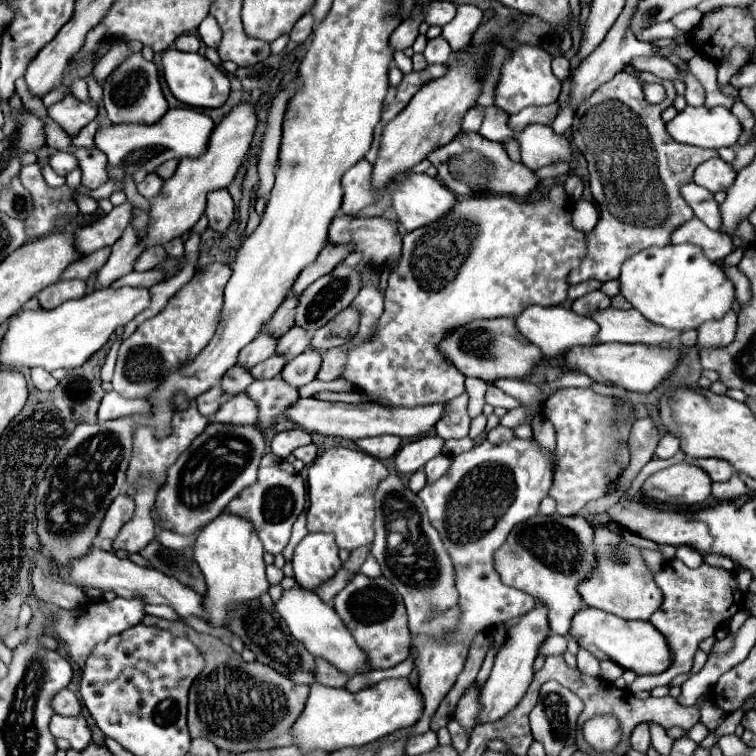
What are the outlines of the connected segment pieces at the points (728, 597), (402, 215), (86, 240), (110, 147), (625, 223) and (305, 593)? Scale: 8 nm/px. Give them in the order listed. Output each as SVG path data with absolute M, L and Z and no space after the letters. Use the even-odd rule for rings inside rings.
M680 559L668 561L658 573L656 583L664 593L662 605L650 617L650 623L666 637L666 643L672 653L672 665L658 675L642 675L638 677L630 689L636 691L652 691L658 685L670 685L670 681L680 675L688 673L694 661L694 653L698 643L716 633L724 621L728 621L739 609L742 608L742 592L736 587L736 579L732 573L708 565L700 565L696 569L688 569L682 565Z
M412 171L400 173L394 179L390 179L390 183L384 187L384 191L388 191L392 209L396 211L396 219L398 219L400 227L404 227L406 231L418 229L422 225L428 225L428 223L440 219L456 203L456 195L452 191L448 191L448 187L444 187L438 179L428 177L426 173L412 173Z
M126 201L118 207L114 207L108 215L100 217L92 225L86 225L86 227L74 231L76 247L84 255L90 255L90 253L98 251L100 247L114 245L120 239L120 235L124 233L124 229L128 227L128 221L132 221L132 217L134 217L134 205L132 203Z
M192 107L170 109L164 113L160 121L154 125L134 125L134 123L120 123L120 125L102 125L94 135L94 145L102 153L106 153L108 163L112 167L124 169L128 175L134 175L140 169L152 173L168 159L182 159L182 157L198 157L204 153L208 145L208 137L212 133L212 119Z
M618 73L614 79L600 85L576 109L574 123L572 123L572 141L588 161L590 189L592 189L592 195L596 199L598 207L602 207L602 213L600 213L600 219L598 219L598 225L594 227L594 231L588 233L588 255L580 261L578 269L574 269L568 275L570 285L576 285L576 283L588 281L588 279L598 279L602 283L610 281L610 279L618 279L624 259L628 259L636 251L642 251L652 245L668 245L672 231L676 231L676 227L684 225L688 219L694 217L692 209L680 195L680 187L684 183L692 181L694 169L700 163L704 163L712 157L718 157L718 151L684 145L684 143L674 141L668 135L666 123L662 121L660 115L664 109L668 109L674 103L674 99L676 99L676 89L674 89L672 81L658 79L652 73L640 73L638 77L634 77L630 73ZM642 83L660 83L666 89L666 99L660 105L646 103L646 99L642 95Z
M296 585L296 587L288 589L288 591L282 591L282 597L274 603L274 607L280 613L280 617L286 621L292 637L296 641L304 643L304 647L308 651L312 651L314 657L324 657L328 663L332 663L340 671L346 671L348 675L358 675L358 673L368 671L366 669L368 667L366 655L356 645L350 631L344 627L344 623L336 615L334 607L324 603L314 591Z

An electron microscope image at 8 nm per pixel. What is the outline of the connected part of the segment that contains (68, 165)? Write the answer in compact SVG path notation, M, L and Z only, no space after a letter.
M56 151L52 157L50 157L50 167L58 173L58 175L68 175L72 173L76 167L78 167L78 161L72 153L64 153L64 151Z

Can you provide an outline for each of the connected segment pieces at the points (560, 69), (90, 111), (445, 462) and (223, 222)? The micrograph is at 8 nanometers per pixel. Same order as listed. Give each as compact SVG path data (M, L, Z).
M554 57L552 59L552 71L558 79L566 79L570 75L570 63L566 57Z
M74 95L64 97L60 103L48 107L48 115L68 133L68 135L78 135L82 127L86 127L94 117L96 109L88 103L78 101Z
M438 455L438 457L430 459L430 461L424 465L424 471L426 471L426 479L428 479L428 483L434 483L436 479L440 479L440 477L448 471L450 463L452 463L452 459L450 459L448 455Z
M220 189L220 191L212 191L208 195L208 207L206 207L206 215L208 215L208 221L210 221L210 227L224 235L232 221L234 221L234 215L236 215L236 207L234 207L234 201L230 197L230 193L226 189Z

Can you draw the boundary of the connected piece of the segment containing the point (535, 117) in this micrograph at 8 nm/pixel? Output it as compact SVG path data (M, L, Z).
M558 103L554 105L544 105L544 107L526 107L524 111L516 113L510 117L510 127L520 131L522 127L530 123L542 123L542 125L552 125L554 117L558 113Z

